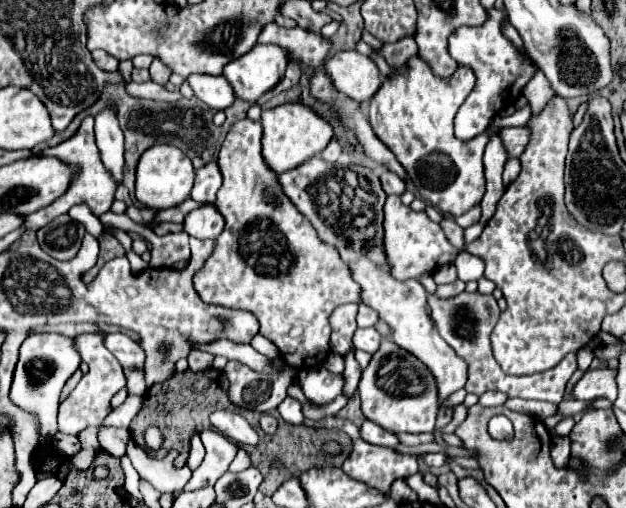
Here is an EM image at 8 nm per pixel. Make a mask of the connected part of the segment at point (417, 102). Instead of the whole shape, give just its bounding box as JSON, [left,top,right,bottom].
[369,56,493,216]

